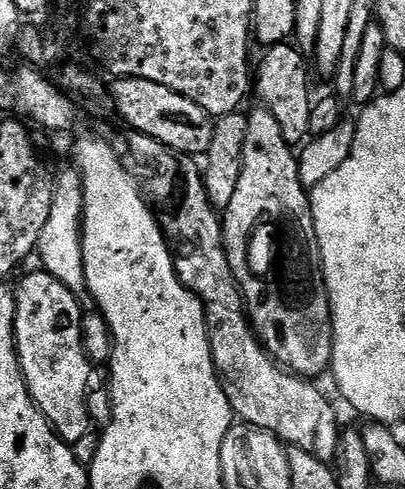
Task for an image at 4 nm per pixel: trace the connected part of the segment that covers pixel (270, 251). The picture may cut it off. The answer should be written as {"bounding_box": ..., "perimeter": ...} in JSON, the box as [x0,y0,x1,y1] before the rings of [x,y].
{"bounding_box":[221,106,334,378],"perimeter":[[[255,106],[248,112],[248,131],[244,137],[244,166],[240,170],[240,182],[236,186],[236,194],[232,194],[232,202],[221,213],[222,241],[228,254],[228,266],[232,266],[232,274],[236,278],[238,288],[242,292],[242,300],[246,304],[246,315],[254,333],[258,335],[267,352],[282,365],[283,368],[303,378],[318,378],[322,371],[331,367],[334,358],[334,327],[330,317],[330,295],[326,289],[326,279],[322,273],[322,256],[318,252],[318,239],[316,238],[316,226],[312,218],[312,206],[310,205],[309,191],[300,182],[300,170],[298,169],[298,156],[295,149],[284,138],[280,131],[280,122],[272,118],[267,108]]]}

